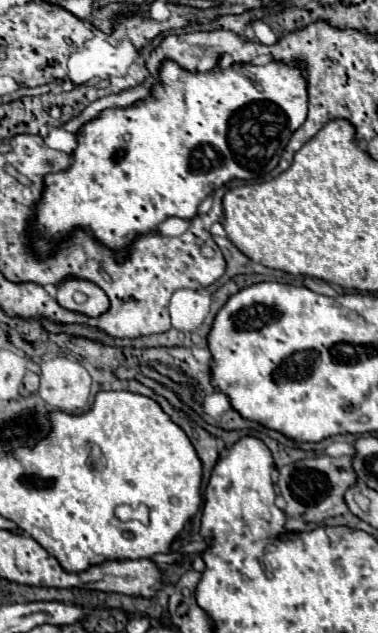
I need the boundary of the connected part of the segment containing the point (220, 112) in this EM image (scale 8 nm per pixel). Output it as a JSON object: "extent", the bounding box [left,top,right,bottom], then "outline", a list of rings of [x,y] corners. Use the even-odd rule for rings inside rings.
{"extent":[28,62,308,262],"outline":[[[164,62],[162,70],[160,70],[160,84],[156,84],[152,88],[156,102],[136,102],[130,108],[114,108],[114,110],[104,110],[98,118],[94,118],[92,122],[84,124],[78,134],[76,134],[76,150],[72,154],[72,164],[68,170],[56,172],[56,174],[48,174],[44,176],[44,190],[40,200],[34,206],[34,214],[30,218],[28,224],[28,248],[36,258],[48,258],[54,256],[58,246],[62,242],[66,242],[78,228],[86,230],[88,234],[94,236],[94,240],[98,240],[102,246],[106,246],[118,262],[124,262],[128,258],[128,246],[132,244],[134,238],[144,236],[154,232],[166,218],[176,216],[182,220],[192,220],[198,214],[198,206],[200,202],[210,196],[212,192],[208,192],[208,184],[212,186],[222,186],[230,180],[246,180],[246,182],[254,182],[264,178],[264,174],[270,174],[282,156],[282,150],[286,148],[292,132],[306,120],[306,110],[308,110],[308,94],[306,94],[306,80],[302,78],[302,72],[294,66],[286,66],[282,62],[270,62],[266,66],[254,66],[254,72],[244,72],[242,68],[226,68],[226,70],[210,70],[206,74],[190,74],[186,70],[182,70],[178,64],[174,62]]]}

